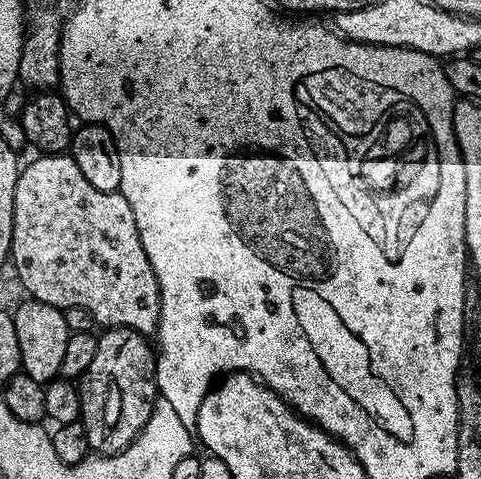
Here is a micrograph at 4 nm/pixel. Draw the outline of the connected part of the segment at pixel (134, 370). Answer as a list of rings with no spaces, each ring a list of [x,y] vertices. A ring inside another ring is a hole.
[[[111,326],[98,334],[96,356],[77,383],[86,445],[95,455],[118,454],[148,424],[156,401],[156,350],[151,339],[127,326]]]

